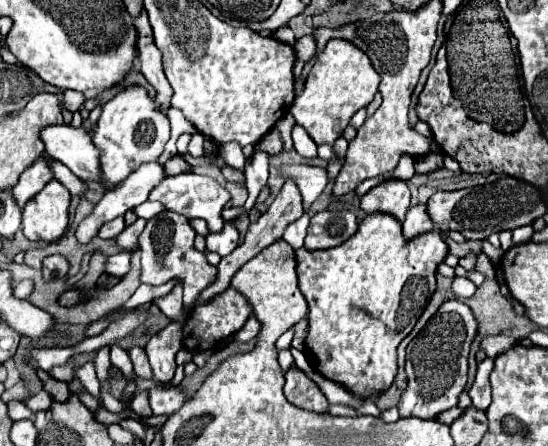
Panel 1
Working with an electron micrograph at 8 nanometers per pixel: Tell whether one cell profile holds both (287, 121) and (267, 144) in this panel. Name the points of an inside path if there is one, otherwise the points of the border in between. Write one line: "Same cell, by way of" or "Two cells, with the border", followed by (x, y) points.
Two cells, with the border (275, 128), (277, 128), (281, 133), (281, 137), (284, 143), (284, 150)

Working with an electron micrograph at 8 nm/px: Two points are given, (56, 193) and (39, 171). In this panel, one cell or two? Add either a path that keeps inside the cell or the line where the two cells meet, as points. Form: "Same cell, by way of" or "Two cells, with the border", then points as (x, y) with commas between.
Two cells, with the border (22, 210), (25, 208), (27, 201), (35, 197), (39, 191), (42, 191), (43, 187), (52, 178)

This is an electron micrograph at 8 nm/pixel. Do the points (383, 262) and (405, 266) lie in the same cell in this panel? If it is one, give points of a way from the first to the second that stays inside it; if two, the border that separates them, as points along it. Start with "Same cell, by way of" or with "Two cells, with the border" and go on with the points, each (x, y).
Same cell, by way of (393, 265)

